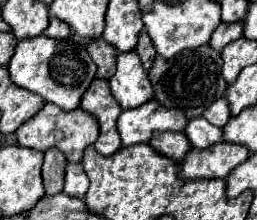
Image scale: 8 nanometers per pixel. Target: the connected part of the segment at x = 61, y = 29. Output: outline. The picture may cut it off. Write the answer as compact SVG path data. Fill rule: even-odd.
M50 19L50 25L44 31L44 35L52 37L52 39L68 39L70 27L64 21L60 21L60 19Z

